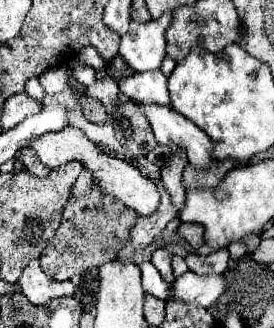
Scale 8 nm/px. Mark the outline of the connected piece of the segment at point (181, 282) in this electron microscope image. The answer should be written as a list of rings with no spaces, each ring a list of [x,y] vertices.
[[[187,271],[173,283],[173,299],[197,307],[211,307],[225,291],[227,281],[223,275],[197,275]]]

